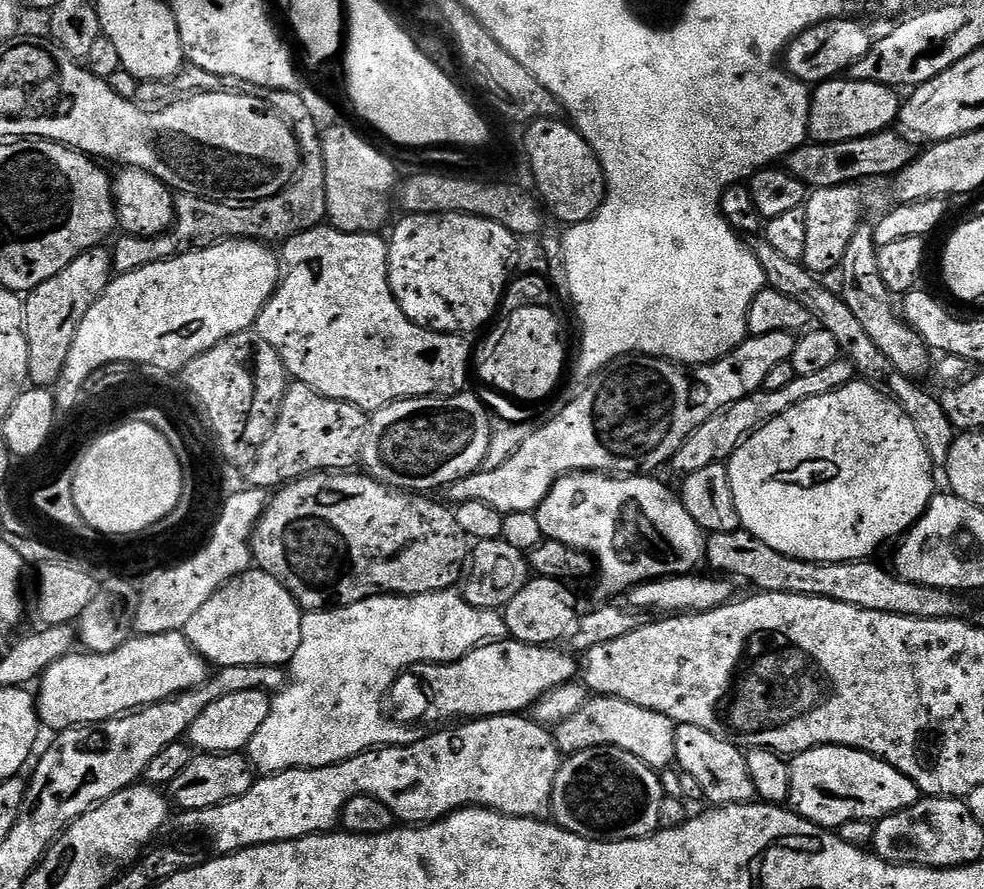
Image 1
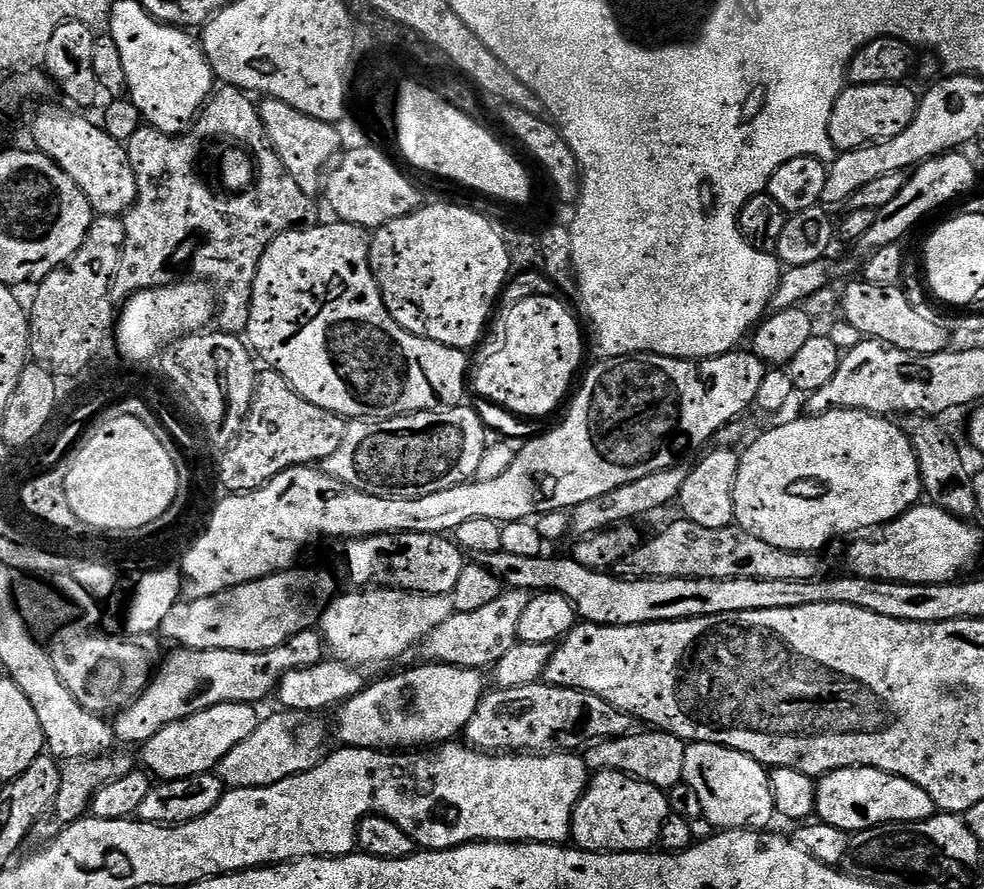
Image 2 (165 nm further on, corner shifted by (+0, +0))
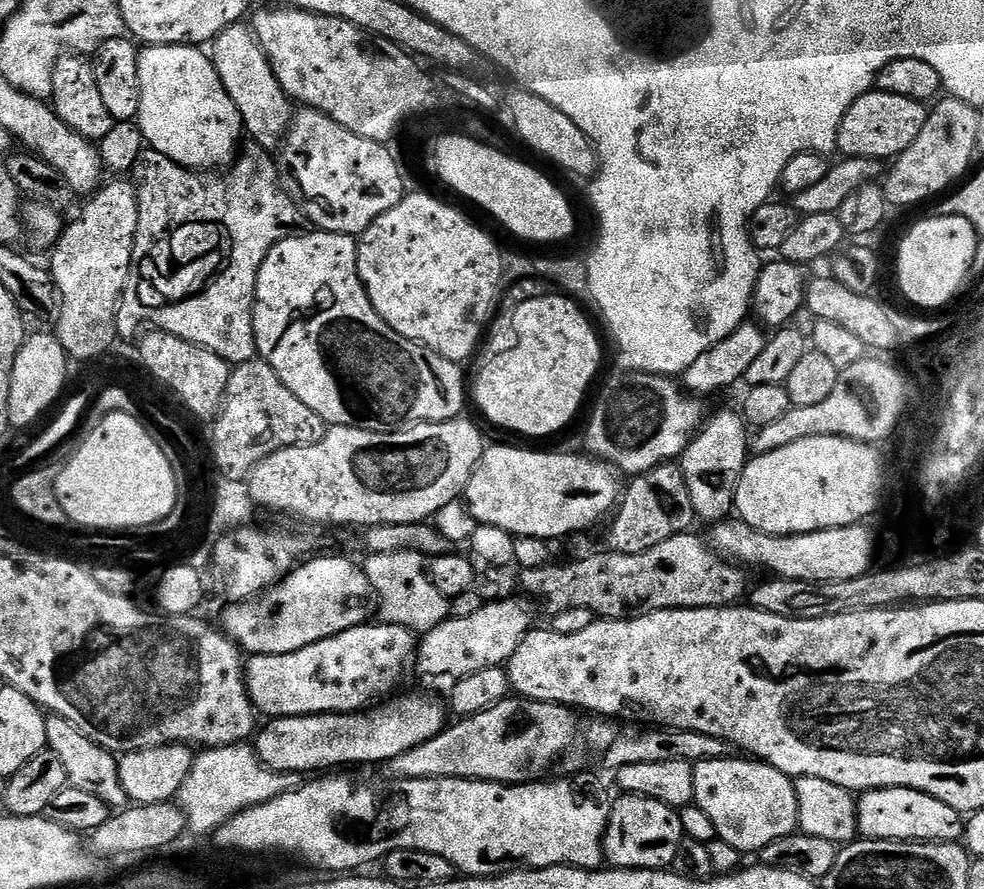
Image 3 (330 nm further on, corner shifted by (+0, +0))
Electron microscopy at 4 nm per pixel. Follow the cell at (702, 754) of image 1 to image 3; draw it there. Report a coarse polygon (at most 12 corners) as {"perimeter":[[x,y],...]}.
{"perimeter":[[755,758],[694,765],[716,835],[758,854],[797,831],[793,777]]}

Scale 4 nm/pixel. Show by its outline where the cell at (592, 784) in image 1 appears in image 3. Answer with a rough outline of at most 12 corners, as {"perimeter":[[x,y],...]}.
{"perimeter":[[621,795],[604,835],[614,868],[671,869],[680,813]]}

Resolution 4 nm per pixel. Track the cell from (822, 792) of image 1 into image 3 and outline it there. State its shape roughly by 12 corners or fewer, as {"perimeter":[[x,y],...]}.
{"perimeter":[[909,788],[857,799],[866,840],[956,842],[965,817]]}

